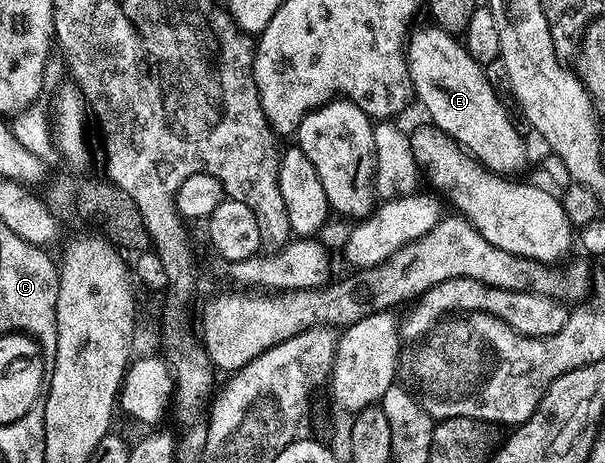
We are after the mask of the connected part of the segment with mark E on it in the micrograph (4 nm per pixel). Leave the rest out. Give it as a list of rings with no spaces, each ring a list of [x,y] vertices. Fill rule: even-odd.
[[[415,27],[406,41],[406,65],[413,95],[426,107],[429,123],[448,135],[489,172],[510,174],[526,164],[526,144],[510,121],[499,93],[490,85],[483,65],[477,64],[455,33],[440,27]]]

